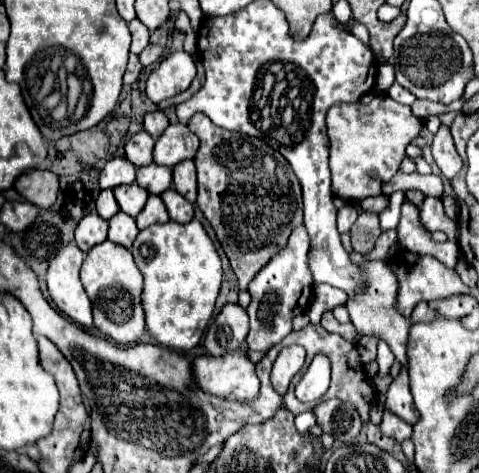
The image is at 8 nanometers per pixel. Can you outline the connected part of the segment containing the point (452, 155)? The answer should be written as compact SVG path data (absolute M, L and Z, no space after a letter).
M440 126L438 134L434 136L432 142L432 156L434 162L438 164L438 168L442 170L442 174L446 178L454 178L460 168L462 168L462 160L456 154L452 136L450 136L450 128L448 126Z

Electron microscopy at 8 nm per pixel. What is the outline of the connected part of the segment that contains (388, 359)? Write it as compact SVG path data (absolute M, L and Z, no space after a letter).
M384 340L378 342L378 358L376 358L376 362L378 362L378 366L380 366L380 372L378 372L380 376L384 376L384 374L390 372L390 366L392 366L392 362L394 362L394 354L392 354L390 346L388 346Z

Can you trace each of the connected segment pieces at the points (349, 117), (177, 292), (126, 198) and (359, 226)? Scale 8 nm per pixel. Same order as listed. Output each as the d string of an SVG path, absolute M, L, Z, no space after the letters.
M376 96L370 104L336 104L326 114L326 130L330 132L330 170L332 170L332 192L344 200L360 200L368 196L378 196L384 182L388 182L400 168L406 156L406 146L420 134L422 120L412 114L410 106L394 102L390 96Z
M170 220L142 230L130 252L144 276L142 308L148 332L158 344L172 350L184 352L194 348L208 328L222 282L222 264L214 242L198 220L188 224Z
M134 182L134 184L128 184L128 186L116 186L114 188L114 196L116 196L122 212L126 212L128 216L136 216L144 208L144 204L146 204L148 190L140 188Z
M362 212L358 216L358 220L354 222L350 234L352 234L354 252L370 252L376 238L382 234L378 214L376 212Z

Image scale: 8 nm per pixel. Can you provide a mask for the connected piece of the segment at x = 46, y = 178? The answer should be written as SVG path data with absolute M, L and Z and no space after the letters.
M30 170L16 180L14 188L38 208L50 208L58 196L58 176L50 170Z

